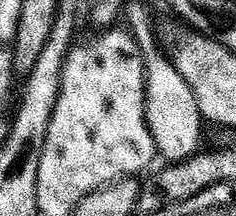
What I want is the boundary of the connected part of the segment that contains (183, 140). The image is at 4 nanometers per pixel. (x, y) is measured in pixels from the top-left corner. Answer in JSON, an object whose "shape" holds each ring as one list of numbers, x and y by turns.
{"shape":[[155,49,145,56,146,68,146,124,154,138,157,154,170,163,180,163,199,154,202,143,202,127,204,120,196,105,196,97,192,89,188,89,188,81,180,77,173,58,166,59]]}

